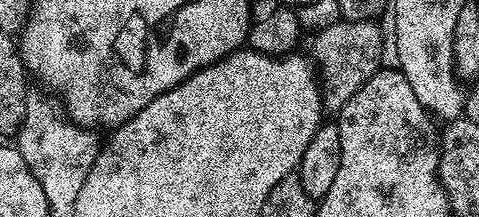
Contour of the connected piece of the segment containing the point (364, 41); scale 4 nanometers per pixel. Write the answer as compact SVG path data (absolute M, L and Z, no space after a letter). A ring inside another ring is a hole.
M339 20L332 26L315 33L311 57L318 67L323 107L329 113L337 113L381 67L382 32L375 21ZM331 111L331 112L330 112Z

